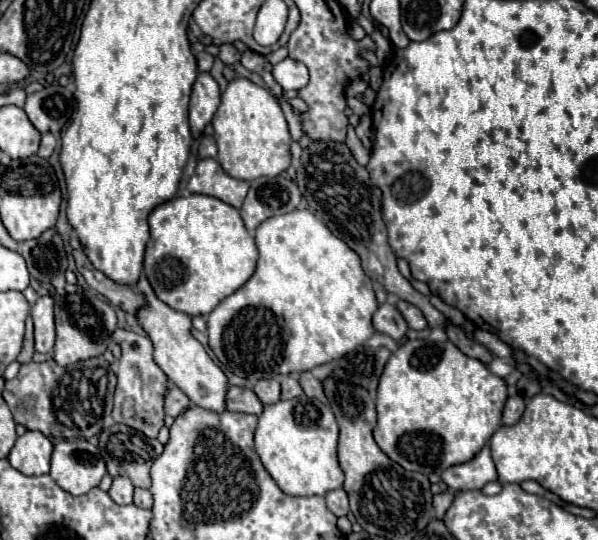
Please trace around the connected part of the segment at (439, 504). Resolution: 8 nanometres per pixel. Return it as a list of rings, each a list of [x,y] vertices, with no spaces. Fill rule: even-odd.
[[[443,491],[443,493],[437,493],[433,495],[433,509],[435,509],[435,515],[441,519],[445,515],[445,511],[449,509],[453,501],[453,493],[451,491]]]

